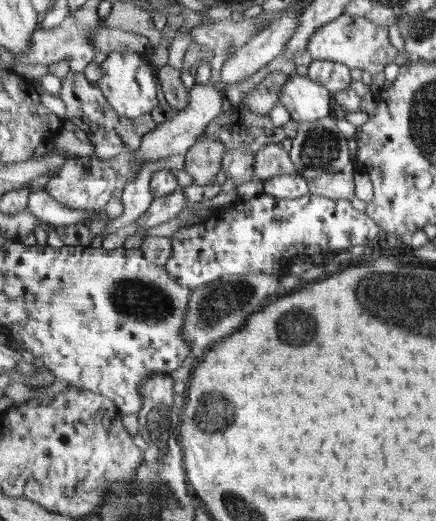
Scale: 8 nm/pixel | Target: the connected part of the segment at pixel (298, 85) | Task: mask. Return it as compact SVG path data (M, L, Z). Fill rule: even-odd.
M290 74L290 80L280 92L281 103L290 113L292 126L304 122L318 121L332 117L333 93L320 83L314 82L309 75Z

